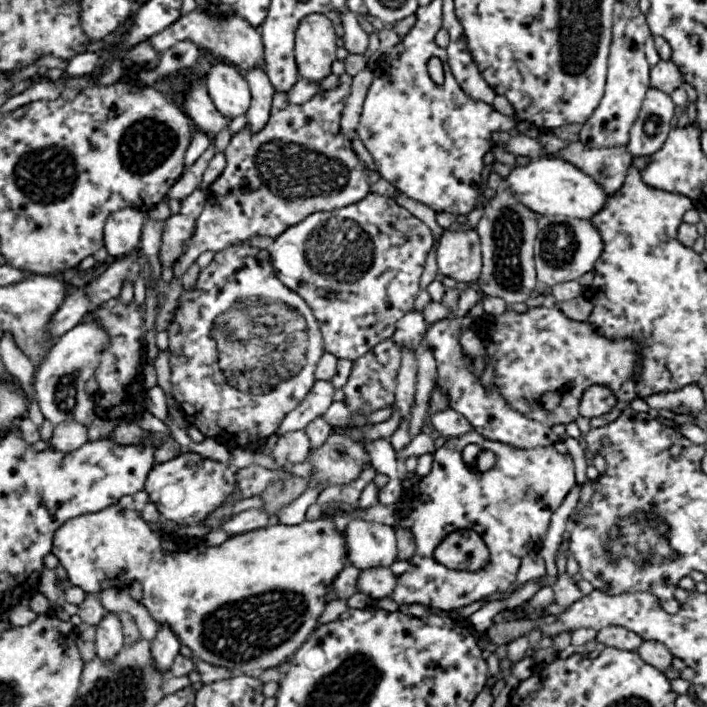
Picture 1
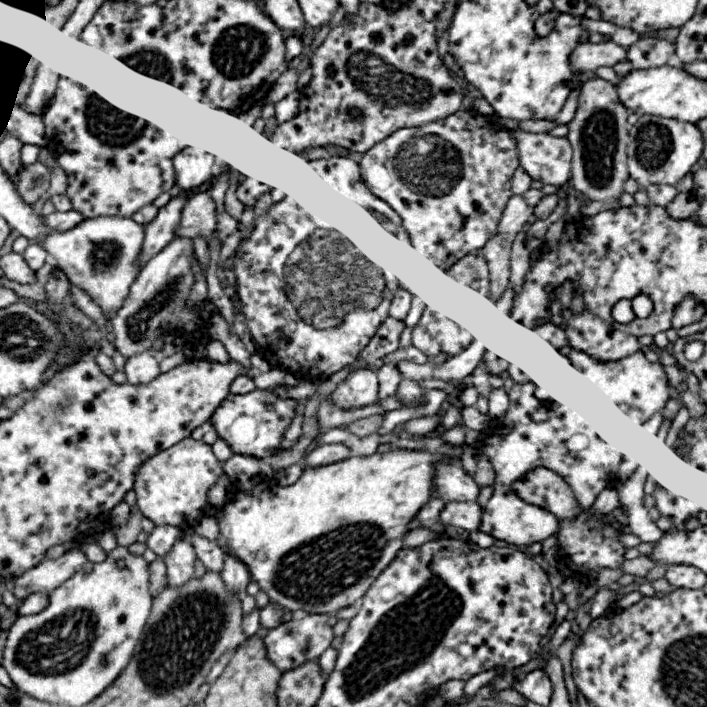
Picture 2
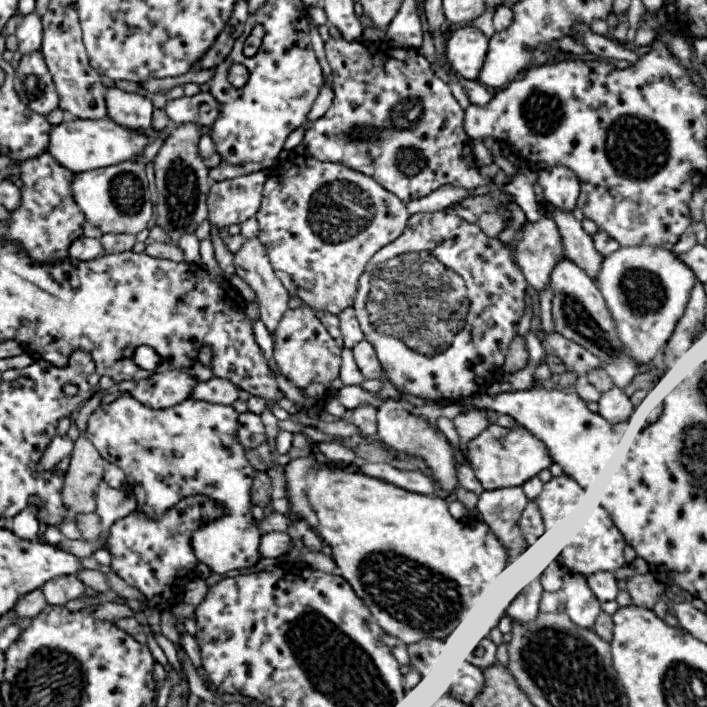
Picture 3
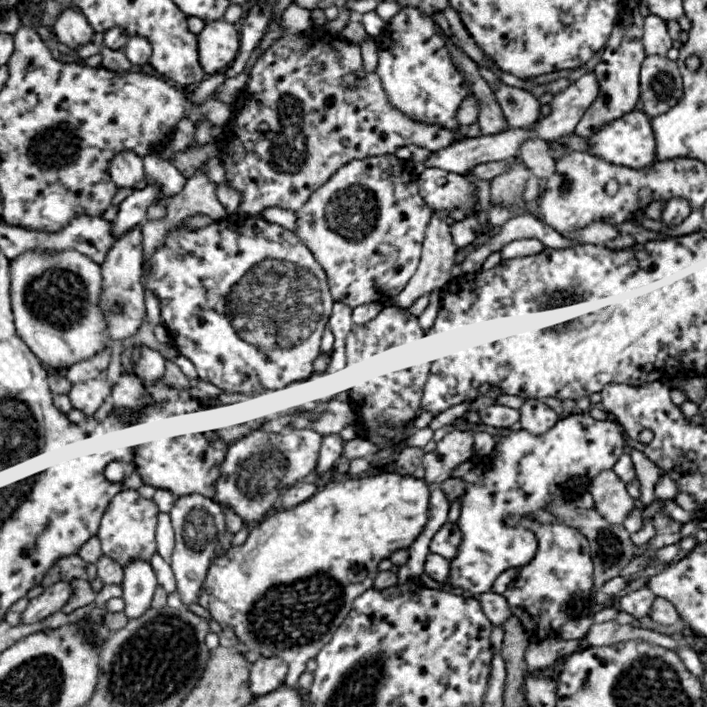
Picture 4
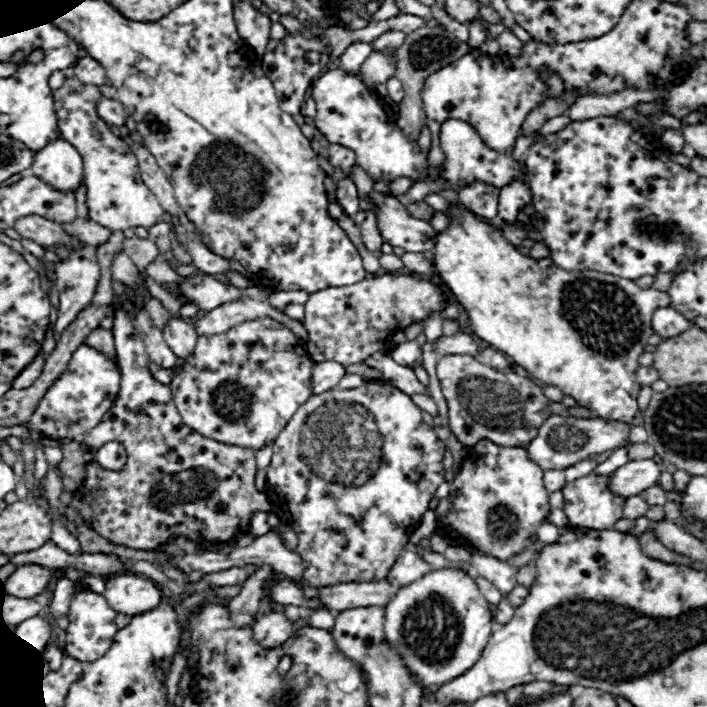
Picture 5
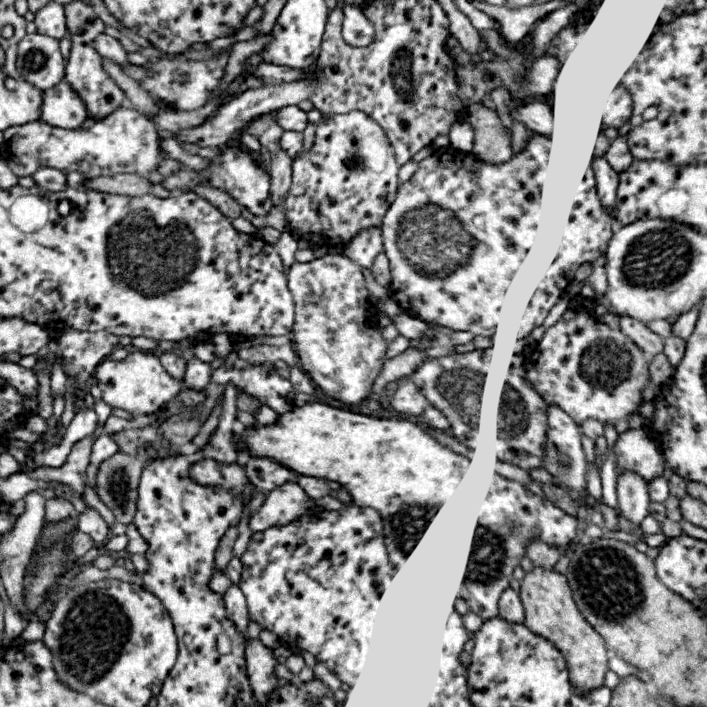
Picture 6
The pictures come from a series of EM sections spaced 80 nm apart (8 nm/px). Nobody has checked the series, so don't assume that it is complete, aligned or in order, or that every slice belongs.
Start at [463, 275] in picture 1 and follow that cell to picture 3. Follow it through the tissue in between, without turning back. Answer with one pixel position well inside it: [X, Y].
[230, 202]

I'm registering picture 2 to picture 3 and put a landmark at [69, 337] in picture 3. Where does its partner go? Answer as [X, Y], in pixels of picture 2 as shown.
[700, 294]

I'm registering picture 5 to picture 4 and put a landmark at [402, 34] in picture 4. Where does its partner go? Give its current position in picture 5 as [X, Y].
[50, 422]

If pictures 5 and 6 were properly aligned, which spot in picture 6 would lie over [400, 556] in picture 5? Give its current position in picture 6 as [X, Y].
[589, 257]

